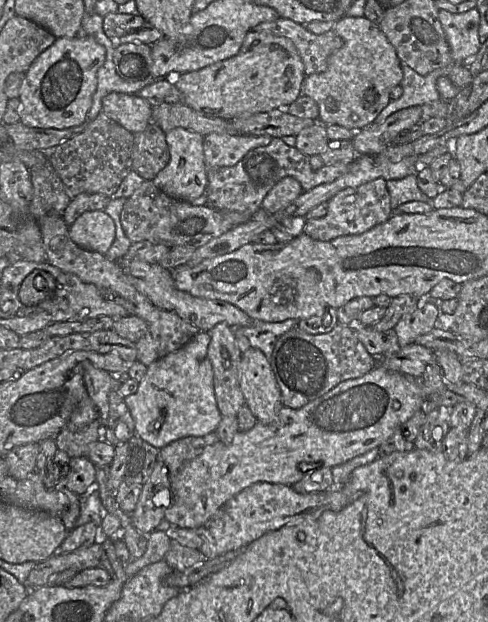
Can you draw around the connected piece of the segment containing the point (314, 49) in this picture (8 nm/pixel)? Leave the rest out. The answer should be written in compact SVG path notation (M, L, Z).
M284 17L262 22L251 31L268 32L290 39L303 60L307 76L325 71L328 58L344 44L333 29L315 34L303 24Z

